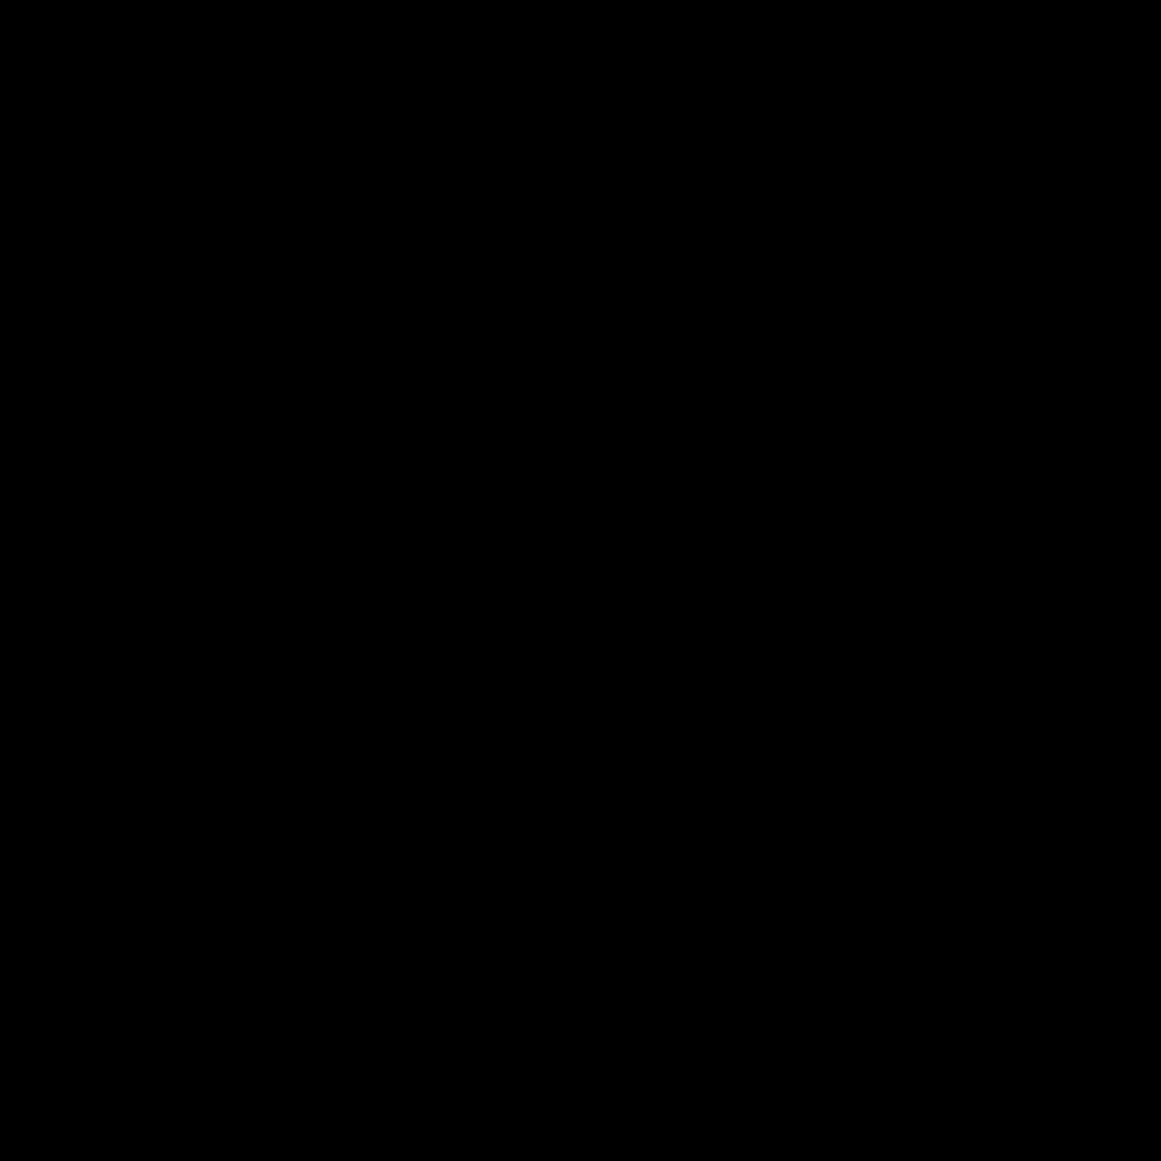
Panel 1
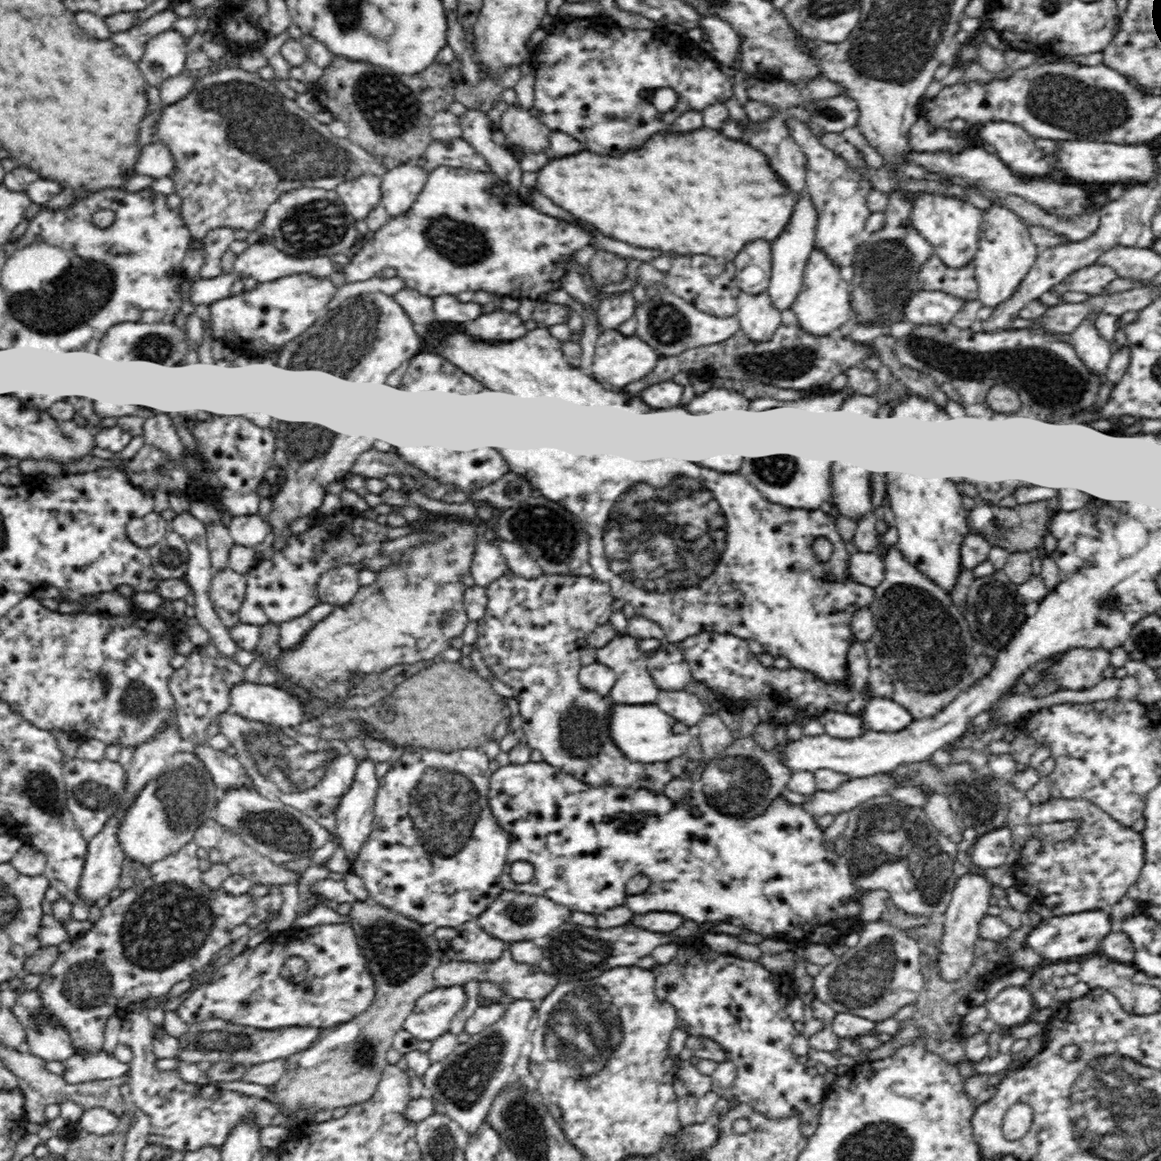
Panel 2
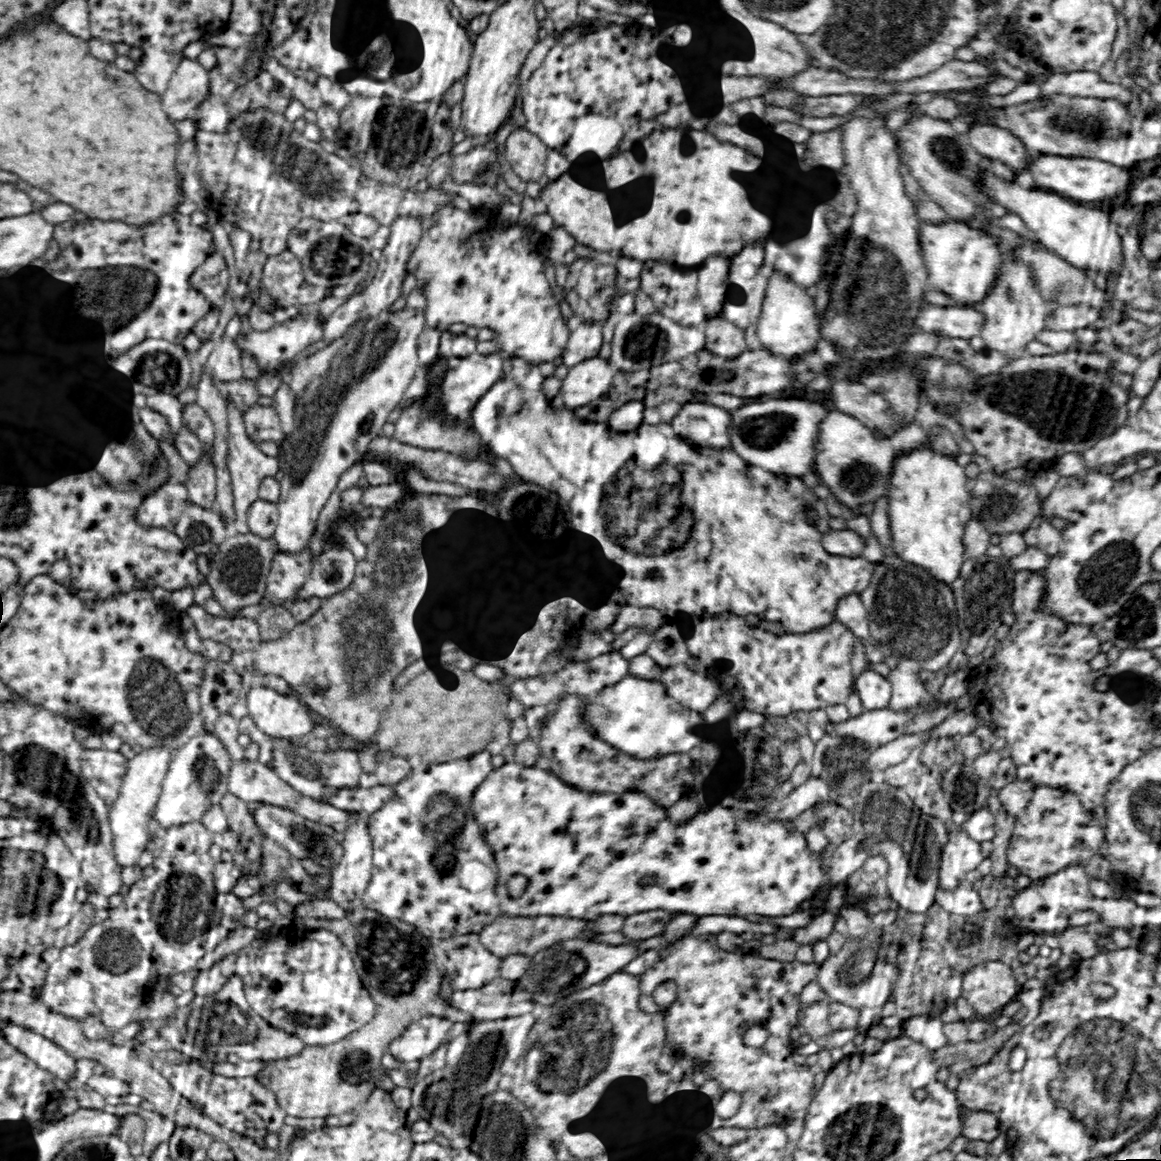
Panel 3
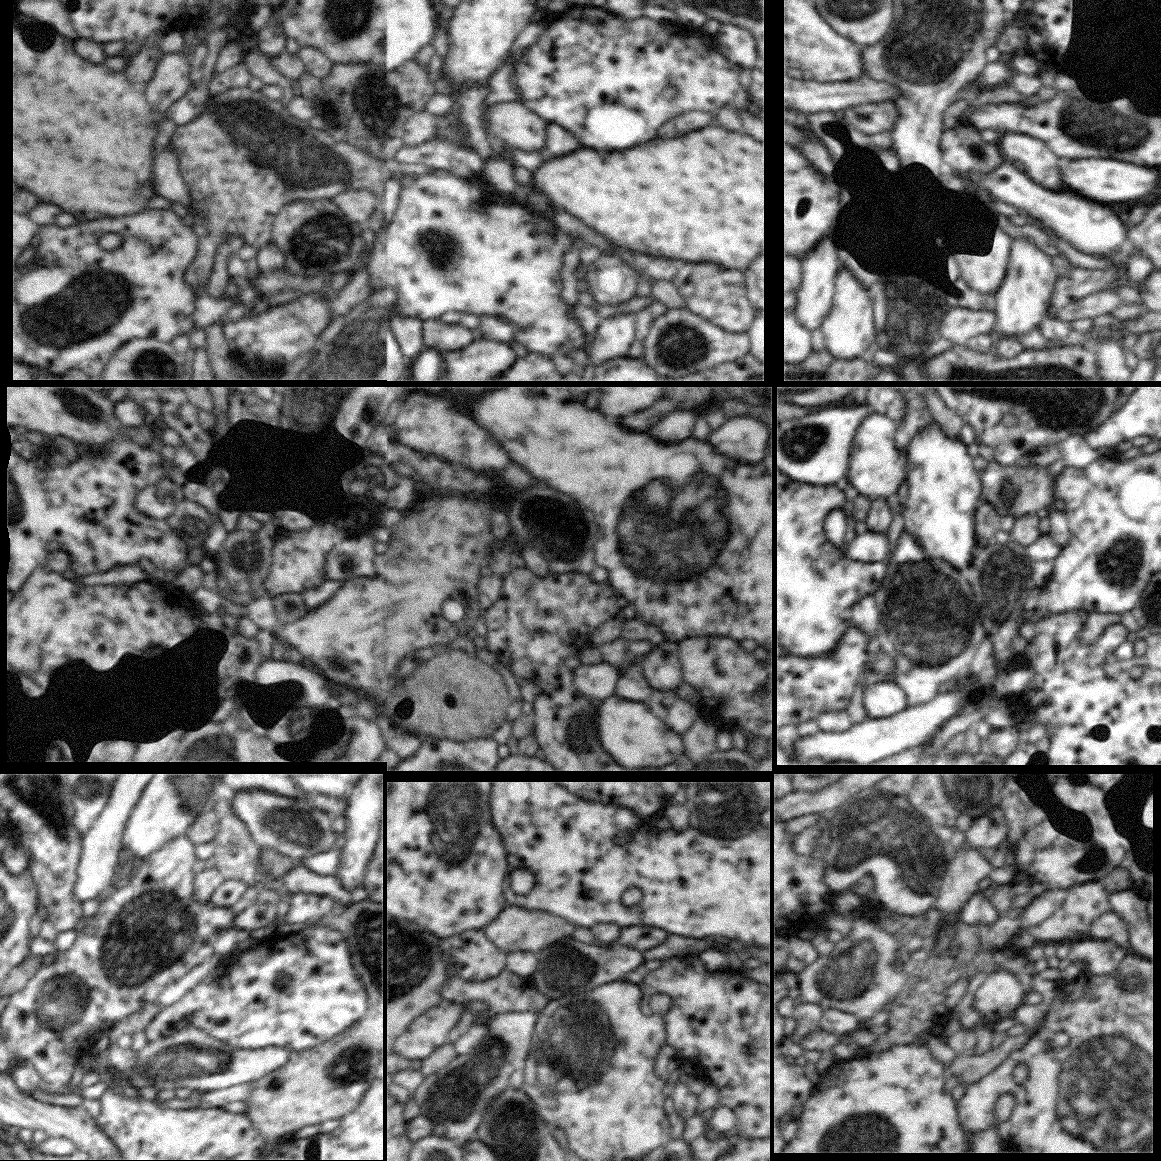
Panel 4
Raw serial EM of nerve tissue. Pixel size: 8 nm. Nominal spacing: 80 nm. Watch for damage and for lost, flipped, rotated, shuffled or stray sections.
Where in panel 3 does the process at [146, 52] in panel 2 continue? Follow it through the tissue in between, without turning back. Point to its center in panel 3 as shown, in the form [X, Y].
[189, 84]

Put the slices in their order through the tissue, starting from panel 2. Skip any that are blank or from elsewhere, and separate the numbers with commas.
2, 4, 3

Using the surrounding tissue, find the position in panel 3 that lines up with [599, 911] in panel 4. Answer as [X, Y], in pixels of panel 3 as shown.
[605, 901]

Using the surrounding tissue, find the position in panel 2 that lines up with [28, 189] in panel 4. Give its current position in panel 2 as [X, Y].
[25, 168]

